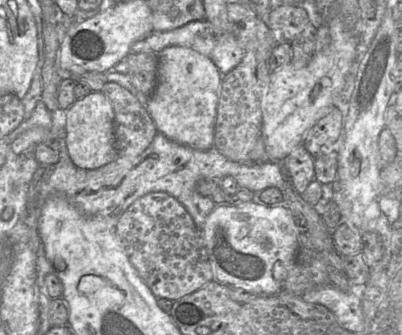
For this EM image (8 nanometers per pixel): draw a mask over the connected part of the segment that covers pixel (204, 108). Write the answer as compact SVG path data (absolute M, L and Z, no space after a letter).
M166 47L157 54L157 59L157 84L145 105L157 131L191 148L210 149L222 74L208 57L187 47Z

